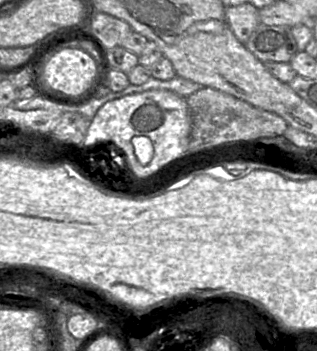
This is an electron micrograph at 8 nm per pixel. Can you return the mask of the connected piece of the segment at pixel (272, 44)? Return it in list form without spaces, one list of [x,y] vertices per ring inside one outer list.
[[[260,24],[244,45],[262,63],[290,63],[298,51],[291,28]]]

